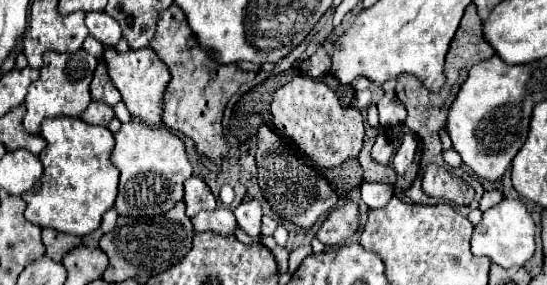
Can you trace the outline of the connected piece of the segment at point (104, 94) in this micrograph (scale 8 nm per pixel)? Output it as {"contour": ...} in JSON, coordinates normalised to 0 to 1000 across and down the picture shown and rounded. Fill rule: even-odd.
{"contour":[[[183,207],[176,249],[172,249],[172,277],[165,291],[165,319],[168,319],[168,347],[172,354],[190,354],[197,368],[212,368],[223,354],[223,333],[219,319],[208,305],[208,291],[201,284],[201,263],[197,263],[197,235],[194,221]]]}

